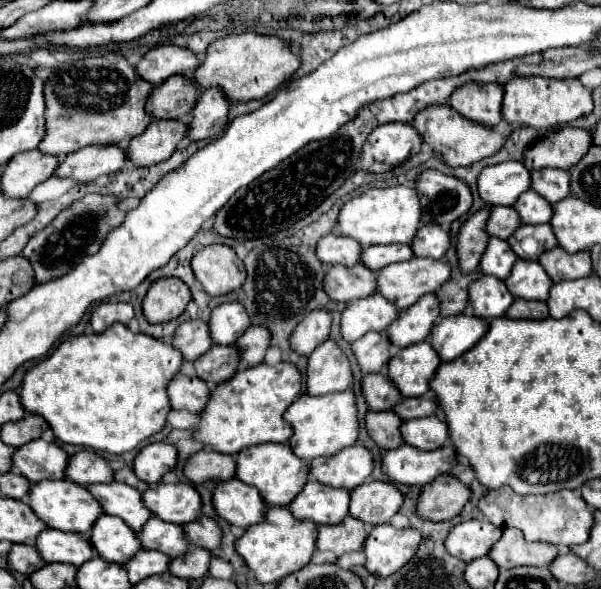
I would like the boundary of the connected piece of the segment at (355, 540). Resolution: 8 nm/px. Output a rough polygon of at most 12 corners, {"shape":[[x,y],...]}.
{"shape":[[354,516],[320,526],[318,550],[362,550],[366,524]]}

